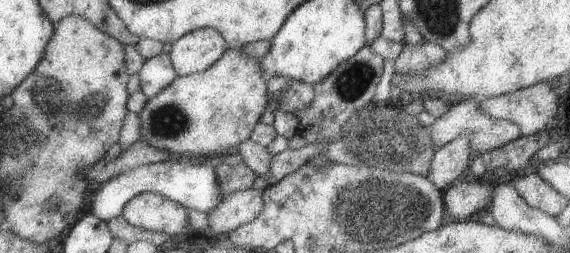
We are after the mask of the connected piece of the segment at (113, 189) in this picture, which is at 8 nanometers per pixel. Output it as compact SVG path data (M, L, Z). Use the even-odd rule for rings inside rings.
M188 158L163 160L163 162L141 165L125 170L107 182L99 184L93 192L88 193L89 212L101 221L111 220L121 215L125 204L131 198L151 192L165 196L185 209L191 209L206 215L223 200L223 192L219 190L217 176L212 166L206 163L193 164Z

